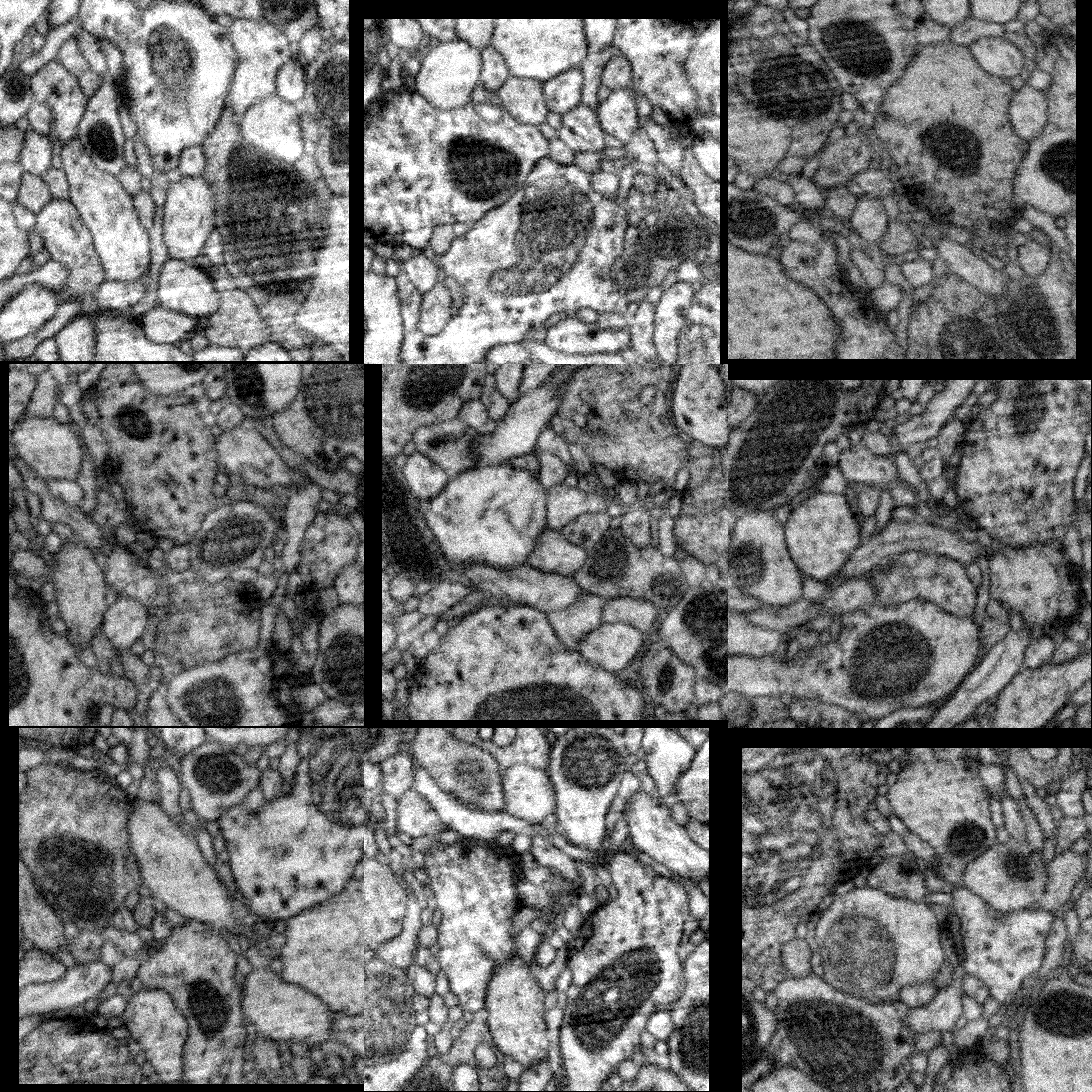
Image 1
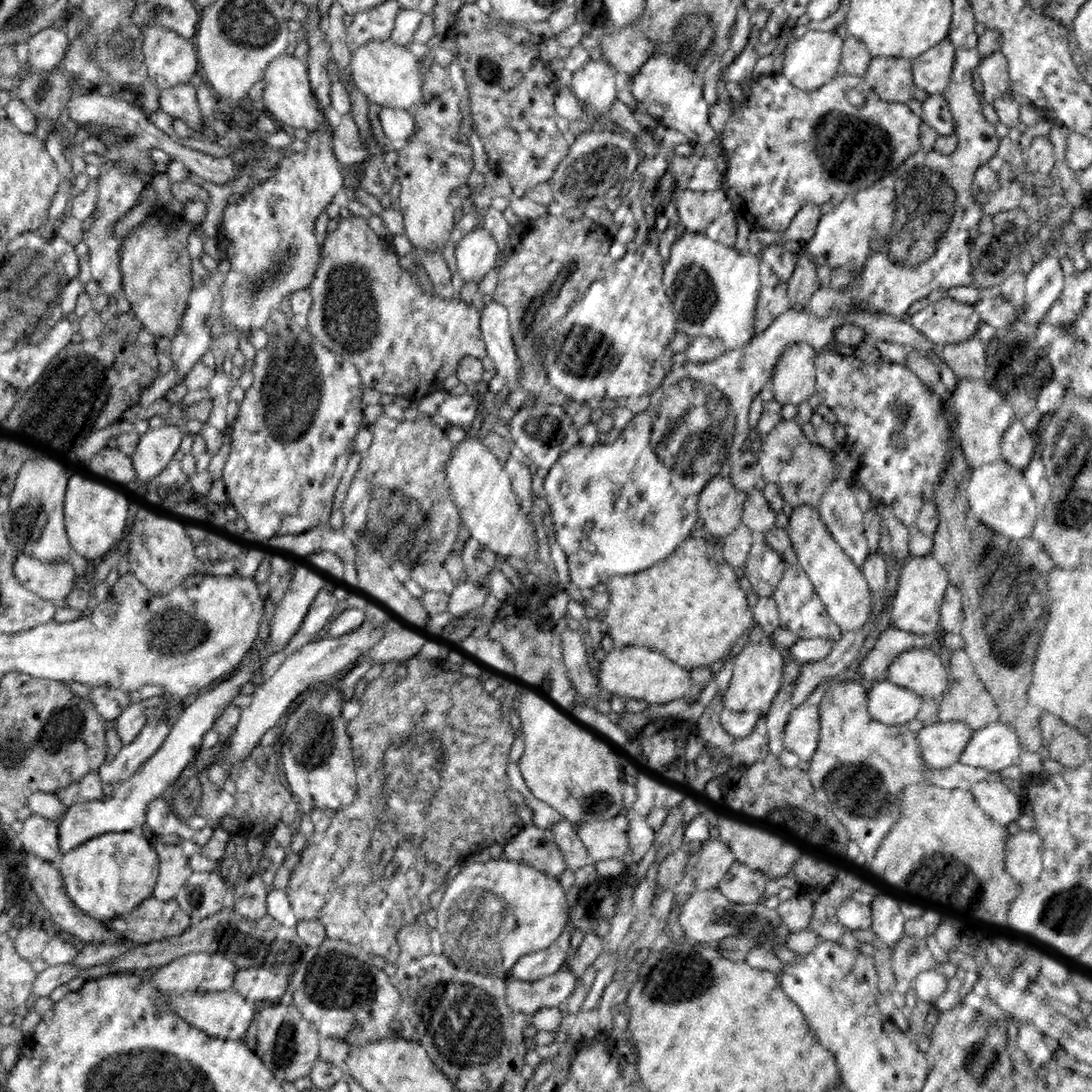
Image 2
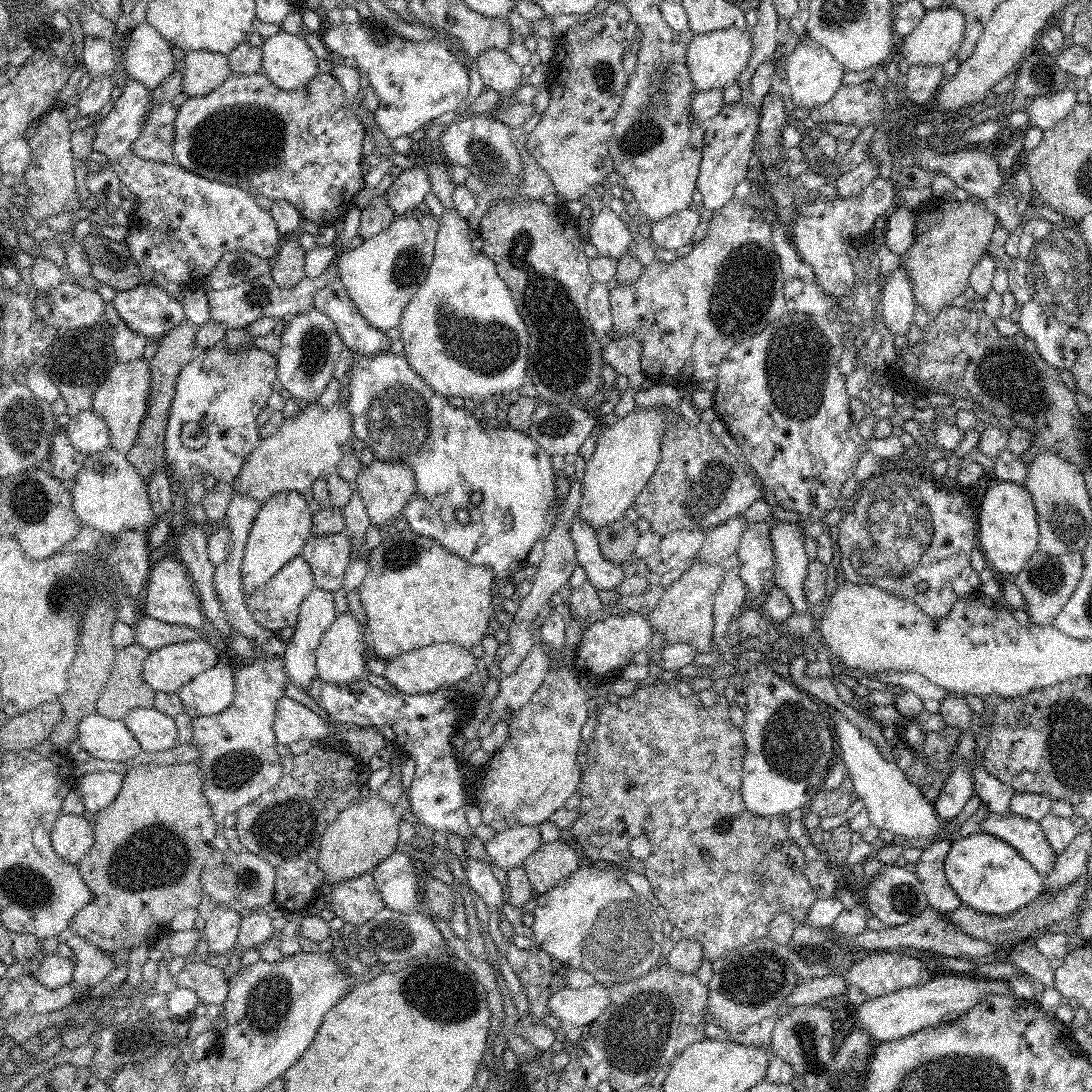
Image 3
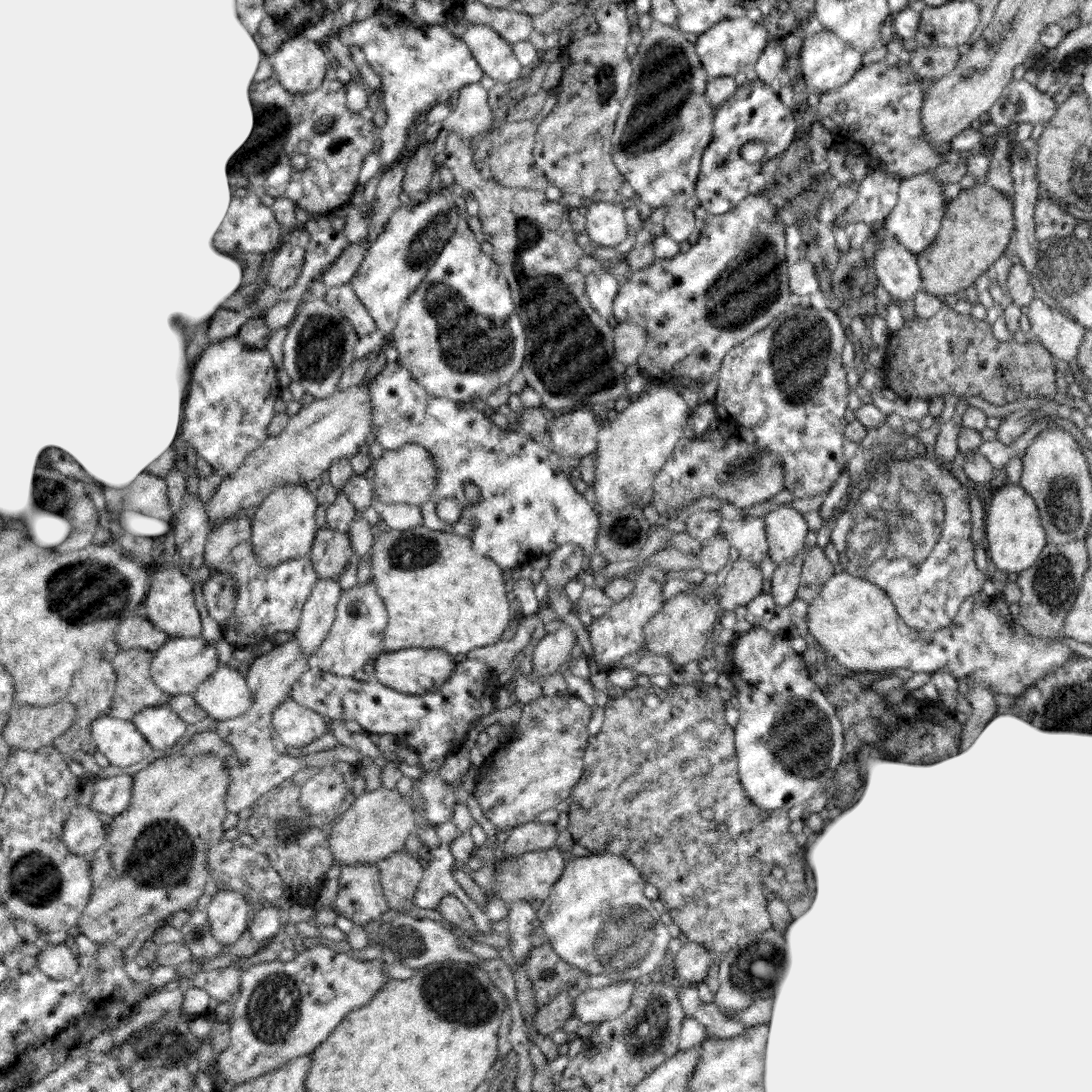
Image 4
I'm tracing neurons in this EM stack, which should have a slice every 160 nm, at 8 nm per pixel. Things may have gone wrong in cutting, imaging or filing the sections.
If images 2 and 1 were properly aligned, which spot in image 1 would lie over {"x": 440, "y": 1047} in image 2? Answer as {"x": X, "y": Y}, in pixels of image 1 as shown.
{"x": 815, "y": 1071}

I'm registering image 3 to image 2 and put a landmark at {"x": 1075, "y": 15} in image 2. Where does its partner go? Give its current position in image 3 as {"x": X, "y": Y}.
{"x": 15, "y": 14}

